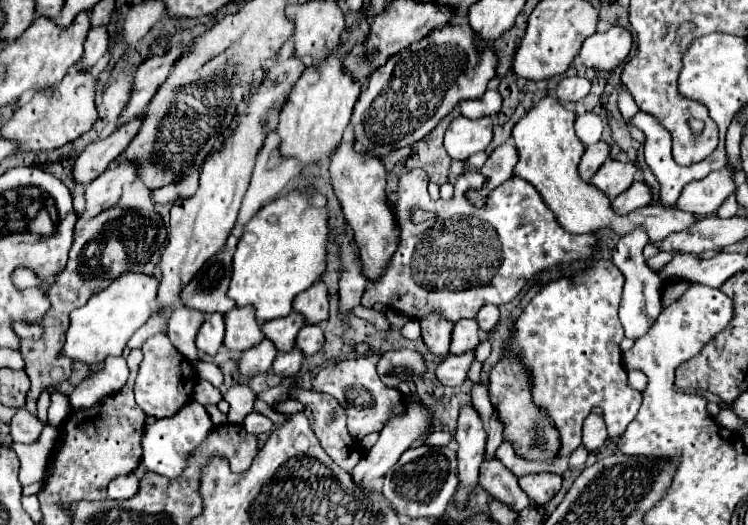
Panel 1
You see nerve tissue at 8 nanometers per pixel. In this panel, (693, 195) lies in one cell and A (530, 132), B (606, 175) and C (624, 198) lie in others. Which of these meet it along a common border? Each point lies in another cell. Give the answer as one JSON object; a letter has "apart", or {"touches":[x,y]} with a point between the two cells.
{"A":{"touches":[687,212]},"B":"apart","C":"apart"}

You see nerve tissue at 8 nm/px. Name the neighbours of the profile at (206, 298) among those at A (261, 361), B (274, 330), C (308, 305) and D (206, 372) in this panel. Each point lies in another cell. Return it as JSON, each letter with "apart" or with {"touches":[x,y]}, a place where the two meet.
{"A":"apart","B":"apart","C":"apart","D":"apart"}

